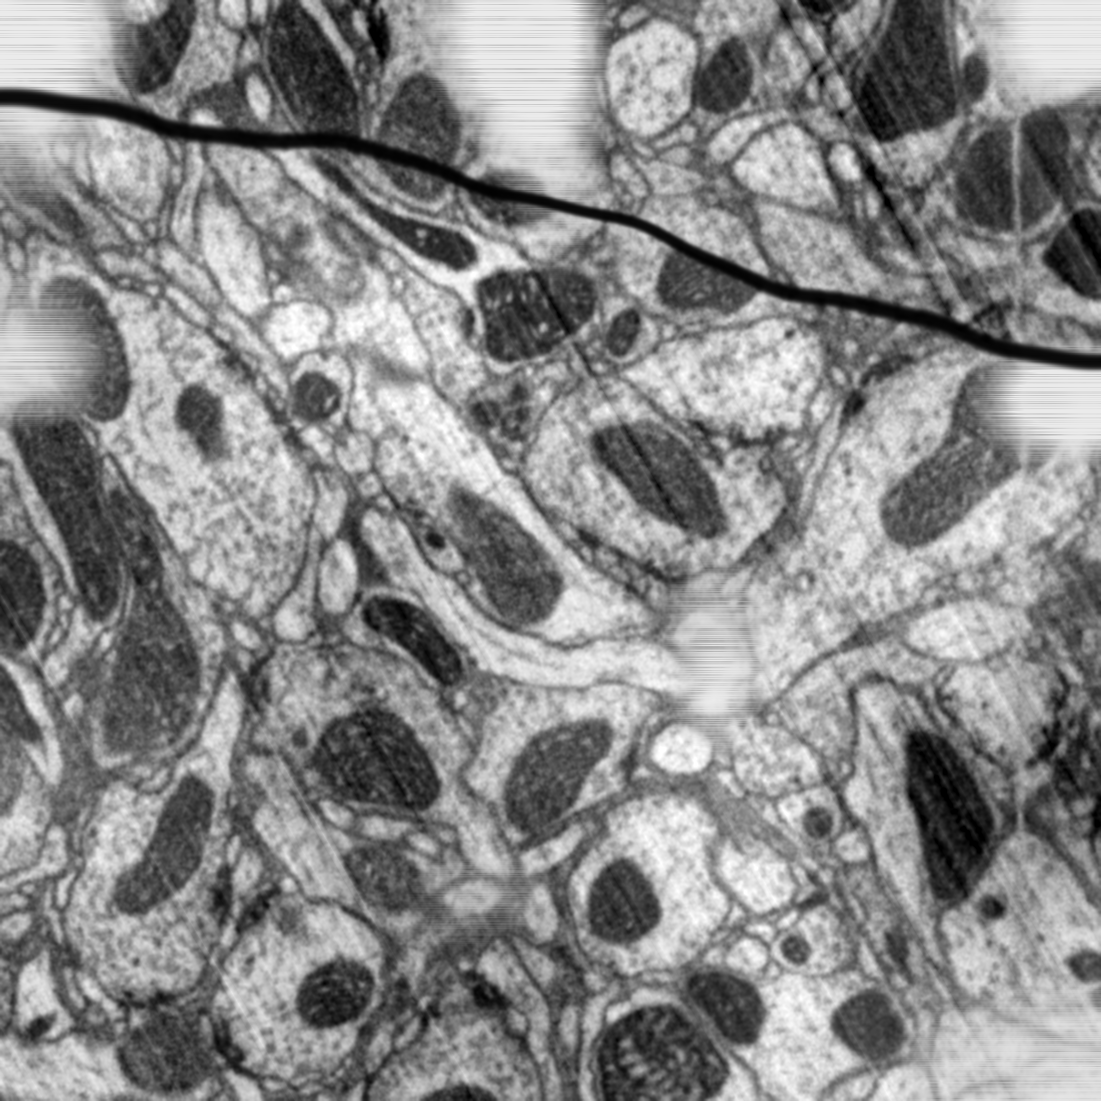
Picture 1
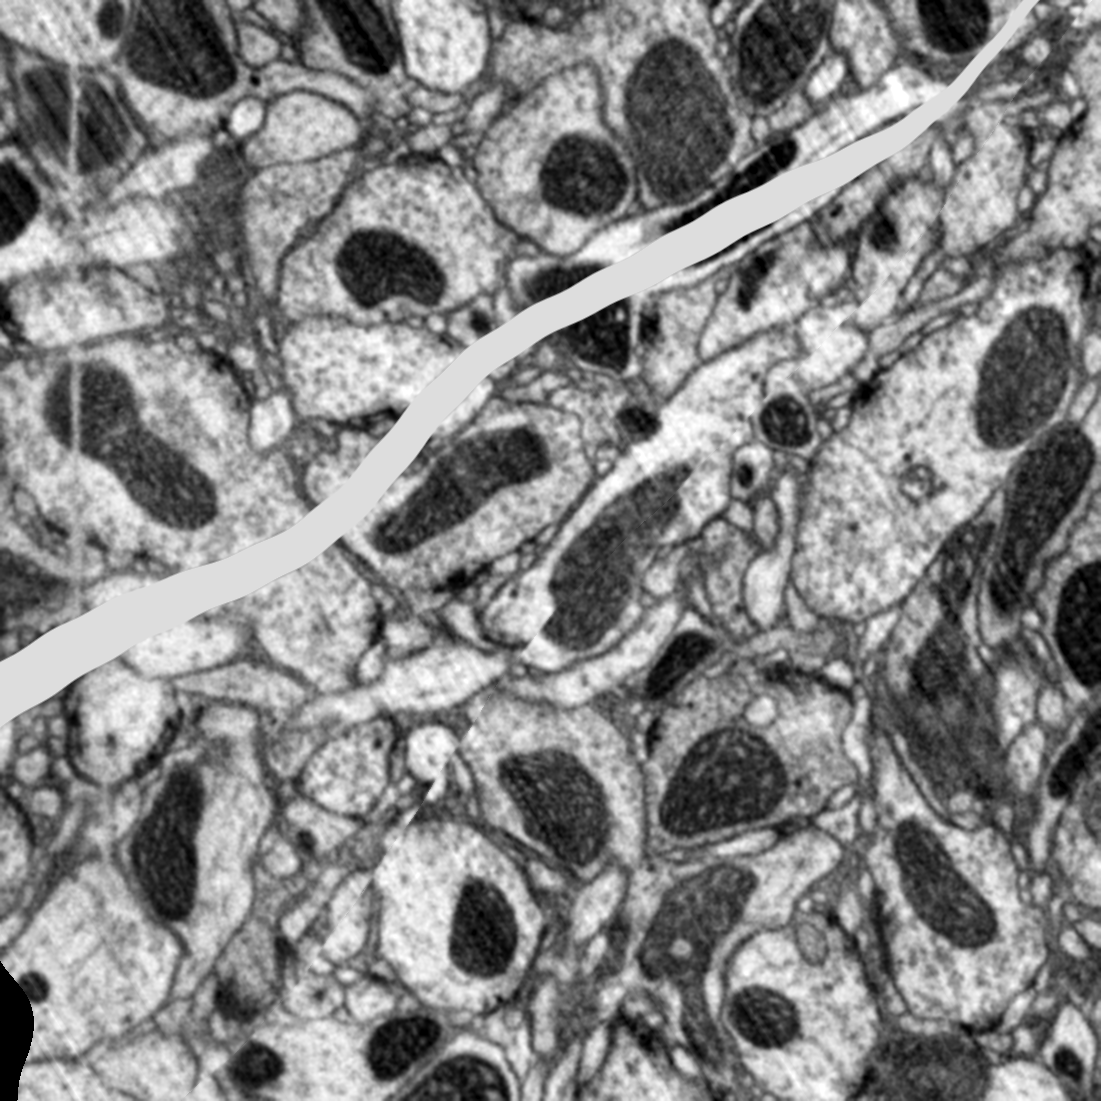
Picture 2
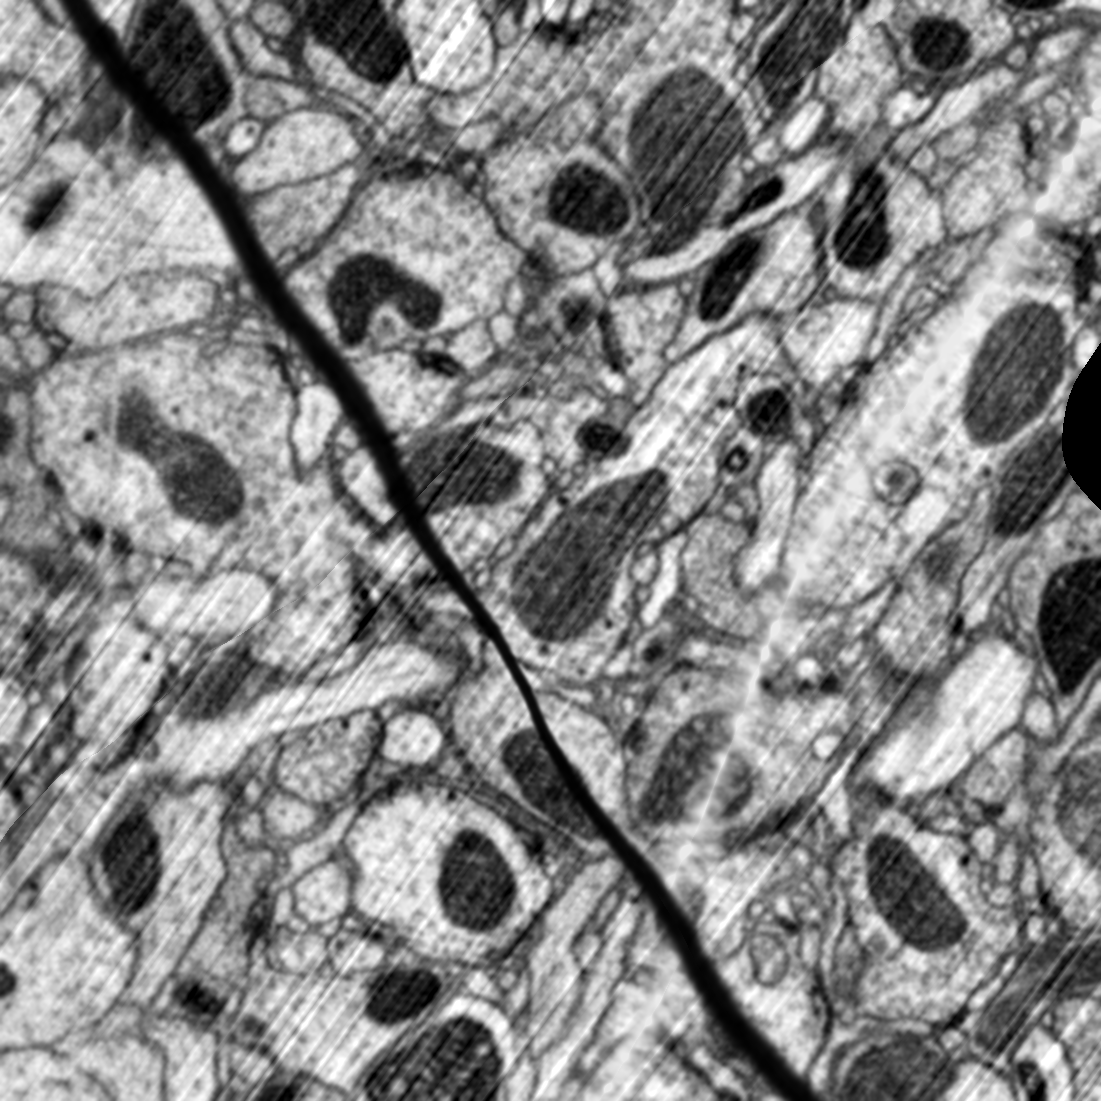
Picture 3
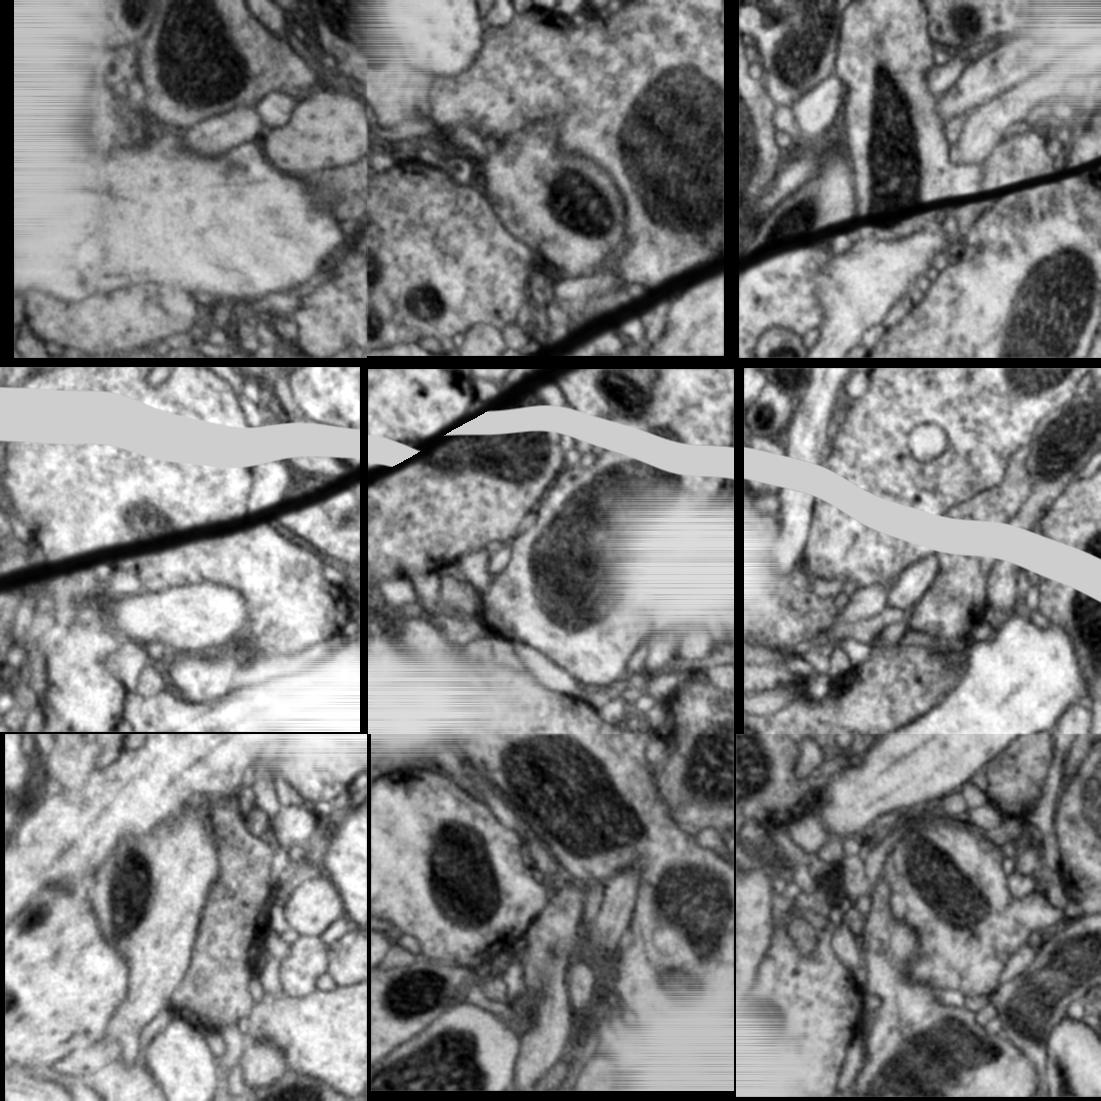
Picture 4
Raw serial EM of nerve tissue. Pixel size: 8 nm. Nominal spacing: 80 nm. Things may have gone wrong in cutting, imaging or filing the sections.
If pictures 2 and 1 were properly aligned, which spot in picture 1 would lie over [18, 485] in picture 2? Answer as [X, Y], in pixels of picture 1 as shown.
[1080, 502]

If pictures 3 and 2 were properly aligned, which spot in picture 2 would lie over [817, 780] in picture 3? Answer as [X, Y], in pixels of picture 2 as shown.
[846, 776]

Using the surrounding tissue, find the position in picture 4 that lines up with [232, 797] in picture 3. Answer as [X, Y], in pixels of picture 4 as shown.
[233, 799]

